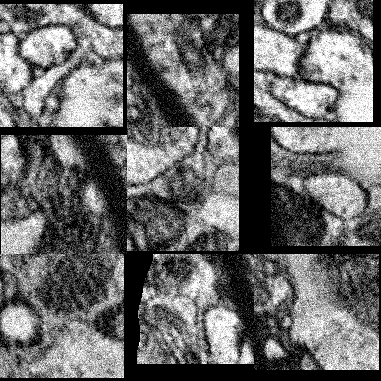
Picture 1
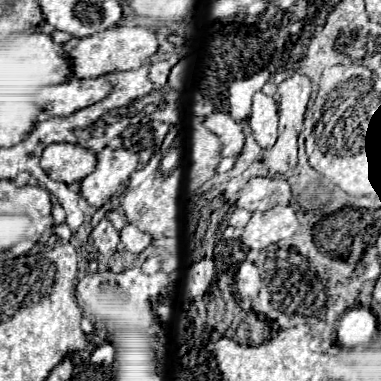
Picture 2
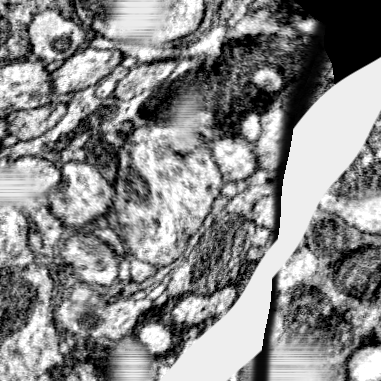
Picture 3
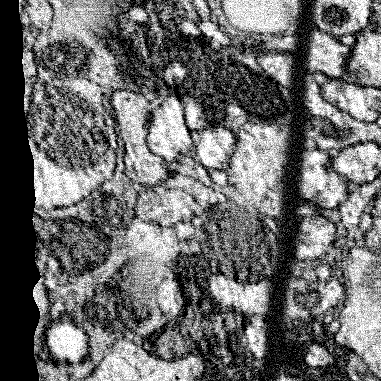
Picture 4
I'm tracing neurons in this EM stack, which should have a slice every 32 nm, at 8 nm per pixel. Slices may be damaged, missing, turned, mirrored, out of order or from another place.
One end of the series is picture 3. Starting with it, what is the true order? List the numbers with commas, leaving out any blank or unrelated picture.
3, 4, 1, 2

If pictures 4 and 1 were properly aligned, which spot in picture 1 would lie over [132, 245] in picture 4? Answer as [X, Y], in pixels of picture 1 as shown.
[206, 220]

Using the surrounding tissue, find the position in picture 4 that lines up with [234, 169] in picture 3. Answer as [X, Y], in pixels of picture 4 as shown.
[217, 159]

